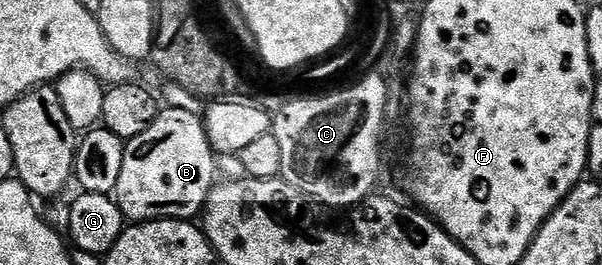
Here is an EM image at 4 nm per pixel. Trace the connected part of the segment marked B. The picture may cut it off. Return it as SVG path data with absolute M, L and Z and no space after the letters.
M165 107L157 114L155 121L151 121L151 125L139 133L139 137L126 142L123 170L119 173L115 192L117 208L126 220L133 223L149 223L153 219L196 220L202 214L209 190L215 186L213 174L216 176L218 171L219 163L205 132L202 116L187 109Z

